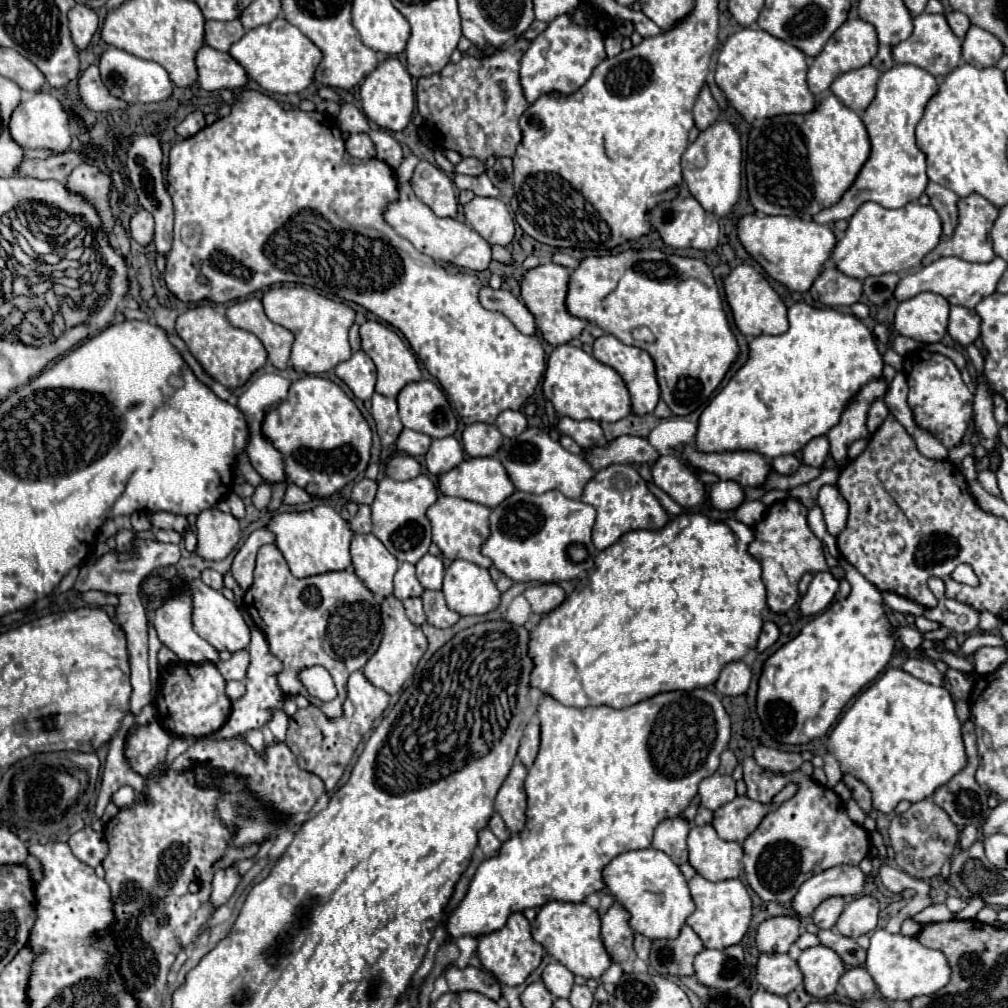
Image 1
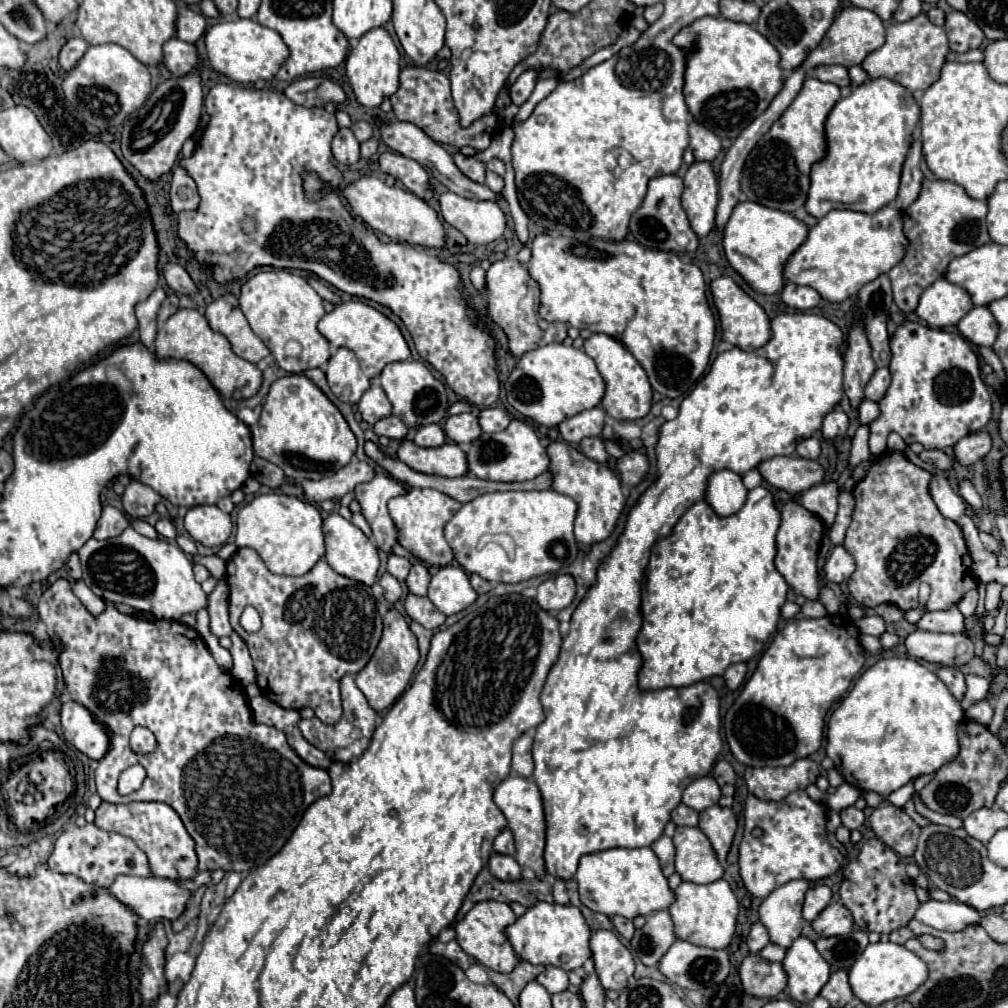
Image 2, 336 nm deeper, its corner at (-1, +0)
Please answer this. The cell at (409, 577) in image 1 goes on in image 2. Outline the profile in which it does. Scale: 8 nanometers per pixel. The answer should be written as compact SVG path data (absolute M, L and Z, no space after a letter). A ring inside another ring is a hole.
M398 555L388 557L388 573L394 575L400 583L404 583L410 567L412 567L412 563L406 557L398 557Z

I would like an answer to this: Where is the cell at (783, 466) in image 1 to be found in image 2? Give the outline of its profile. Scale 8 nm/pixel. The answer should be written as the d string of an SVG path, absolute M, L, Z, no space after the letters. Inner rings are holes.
M816 437L802 439L802 441L798 443L796 453L798 453L800 457L804 457L804 459L818 459L818 455L820 455L820 443L818 443L818 439L816 439Z

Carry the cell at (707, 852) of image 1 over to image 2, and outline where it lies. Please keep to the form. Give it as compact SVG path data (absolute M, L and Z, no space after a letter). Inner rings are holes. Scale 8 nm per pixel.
M676 827L672 841L676 847L676 873L682 881L706 885L724 875L708 837L698 827Z

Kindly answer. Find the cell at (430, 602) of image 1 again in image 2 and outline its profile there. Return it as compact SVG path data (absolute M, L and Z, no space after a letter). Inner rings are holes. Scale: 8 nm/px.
M408 595L404 601L406 613L410 619L418 621L422 627L426 629L438 629L444 623L444 615L432 605L432 601L428 597L418 597L418 595Z

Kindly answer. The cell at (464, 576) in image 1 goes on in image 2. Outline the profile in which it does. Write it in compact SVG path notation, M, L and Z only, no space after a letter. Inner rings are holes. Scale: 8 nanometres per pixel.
M446 565L436 575L432 575L428 587L428 599L444 615L454 615L476 601L476 591L462 567Z

